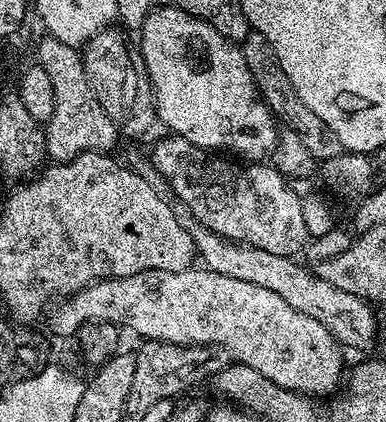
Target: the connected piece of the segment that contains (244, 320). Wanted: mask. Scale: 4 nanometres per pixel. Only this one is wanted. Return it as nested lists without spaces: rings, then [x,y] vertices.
[[[204,268],[179,272],[144,270],[126,278],[103,278],[70,294],[60,305],[48,318],[50,328],[61,338],[72,339],[77,329],[88,322],[110,322],[112,326],[138,334],[138,339],[150,342],[170,342],[180,346],[222,346],[232,361],[247,364],[247,368],[255,368],[255,372],[267,376],[267,380],[279,384],[279,388],[311,394],[314,398],[324,399],[332,395],[342,385],[347,370],[345,358],[341,355],[342,343],[323,324],[319,324],[319,320],[311,320],[311,316],[295,312],[295,308],[291,308],[283,296],[267,292],[267,288],[259,288],[259,284],[247,284],[247,280],[235,280],[235,276],[223,276]]]

